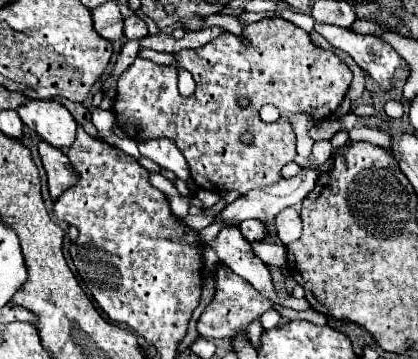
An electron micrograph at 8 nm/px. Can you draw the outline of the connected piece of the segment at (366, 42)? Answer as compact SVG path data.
M316 24L316 32L322 34L334 48L350 54L354 62L364 68L382 90L394 88L394 72L400 68L402 60L390 44L376 36L364 36L356 32L352 34L348 28L332 24Z

